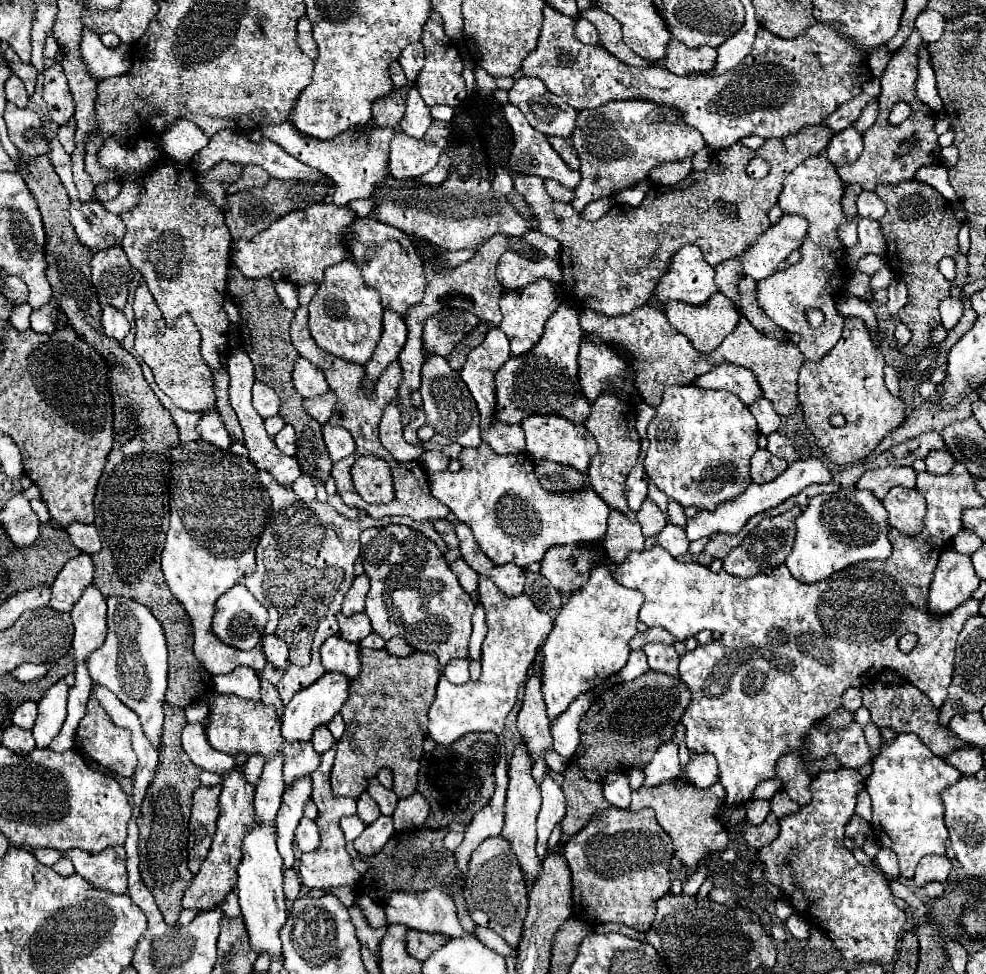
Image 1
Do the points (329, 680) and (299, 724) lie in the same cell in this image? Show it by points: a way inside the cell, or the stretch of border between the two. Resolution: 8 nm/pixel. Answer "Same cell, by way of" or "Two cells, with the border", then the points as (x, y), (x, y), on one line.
Same cell, by way of (313, 702)

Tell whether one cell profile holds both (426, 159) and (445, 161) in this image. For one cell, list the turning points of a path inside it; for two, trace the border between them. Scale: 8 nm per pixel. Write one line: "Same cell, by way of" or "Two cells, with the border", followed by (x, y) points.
Two cells, with the border (415, 179), (435, 168), (441, 154), (444, 153)

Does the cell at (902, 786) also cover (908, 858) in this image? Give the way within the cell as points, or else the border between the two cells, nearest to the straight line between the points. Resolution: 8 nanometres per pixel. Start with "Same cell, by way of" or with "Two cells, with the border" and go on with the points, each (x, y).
Same cell, by way of (915, 791), (921, 843), (913, 859)

